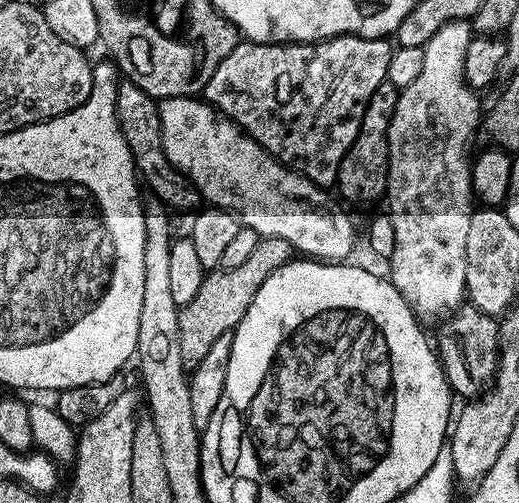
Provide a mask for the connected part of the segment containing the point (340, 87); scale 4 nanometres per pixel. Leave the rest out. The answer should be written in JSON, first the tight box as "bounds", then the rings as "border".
{"bounds":[202,33,394,187],"border":[[[346,33],[326,37],[311,43],[277,43],[257,45],[245,40],[210,75],[202,90],[203,100],[239,125],[249,137],[261,145],[281,165],[300,173],[307,181],[321,187],[335,186],[340,176],[340,164],[347,155],[358,131],[370,95],[388,80],[388,68],[394,52],[391,40],[383,37],[356,37]]]}

